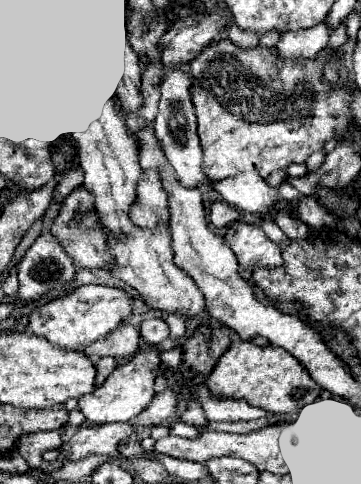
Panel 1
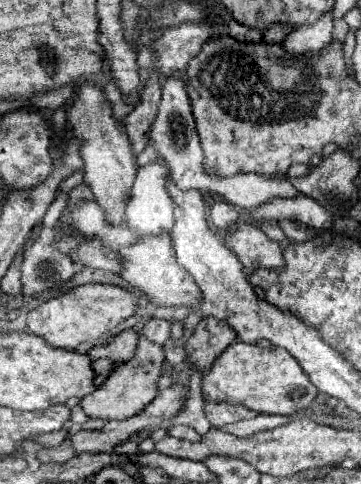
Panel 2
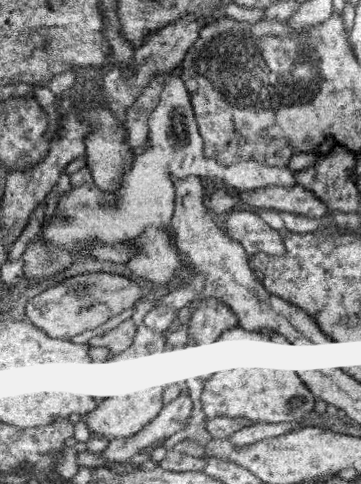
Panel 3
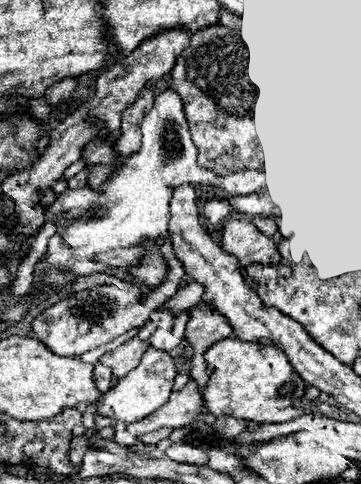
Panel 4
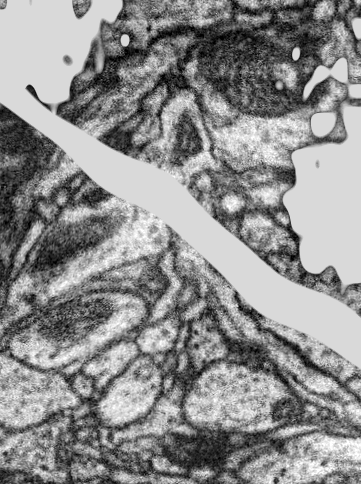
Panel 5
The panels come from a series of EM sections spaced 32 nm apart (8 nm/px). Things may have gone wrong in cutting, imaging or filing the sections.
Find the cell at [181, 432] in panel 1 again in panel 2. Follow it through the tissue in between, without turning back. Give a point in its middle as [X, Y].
[182, 432]

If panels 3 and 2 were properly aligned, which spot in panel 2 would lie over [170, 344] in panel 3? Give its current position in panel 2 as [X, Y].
[171, 358]

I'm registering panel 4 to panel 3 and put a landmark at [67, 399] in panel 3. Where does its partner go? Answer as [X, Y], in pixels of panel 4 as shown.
[73, 389]

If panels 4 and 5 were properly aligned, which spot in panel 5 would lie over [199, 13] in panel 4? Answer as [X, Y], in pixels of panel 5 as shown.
[212, 9]

